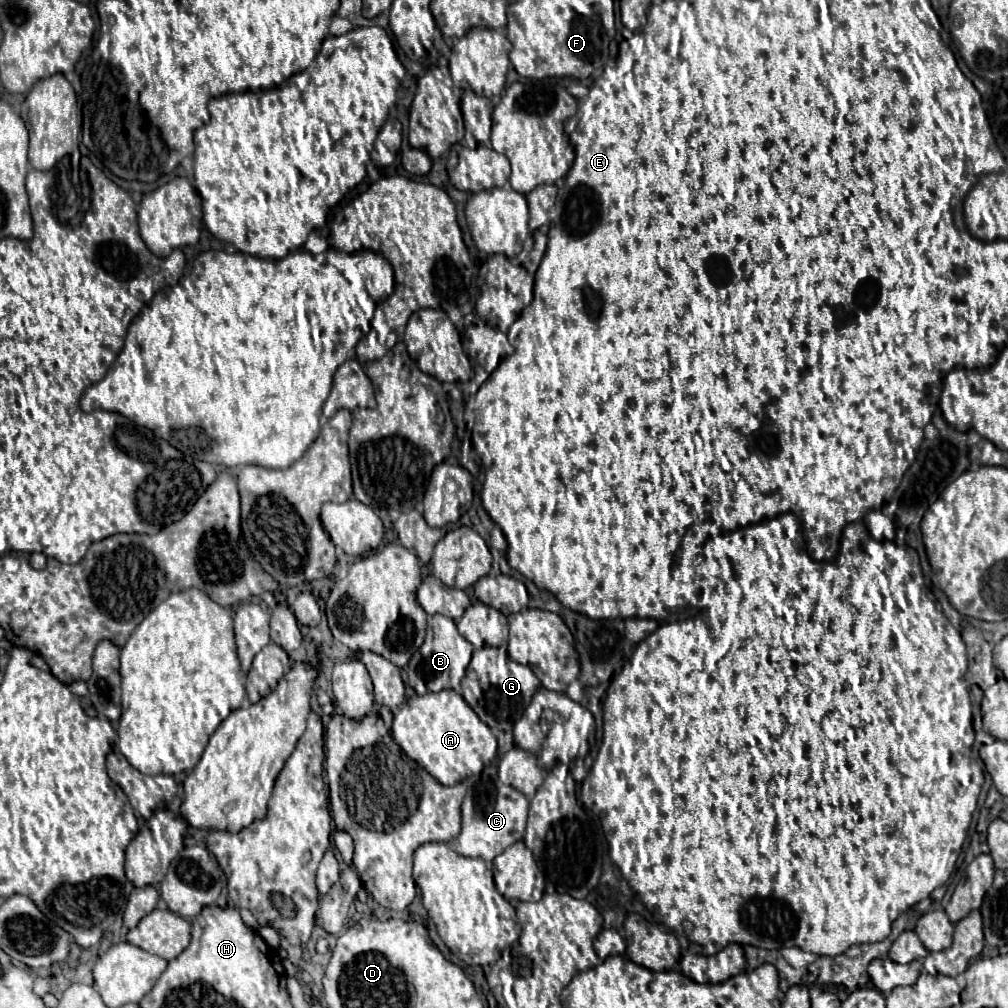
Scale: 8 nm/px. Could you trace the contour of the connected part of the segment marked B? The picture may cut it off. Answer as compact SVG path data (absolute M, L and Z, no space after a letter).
M431 615L427 623L427 635L425 643L417 651L417 675L423 679L427 691L439 693L443 689L459 689L461 679L465 675L465 669L471 661L473 645L459 635L457 625L453 619L445 615Z

